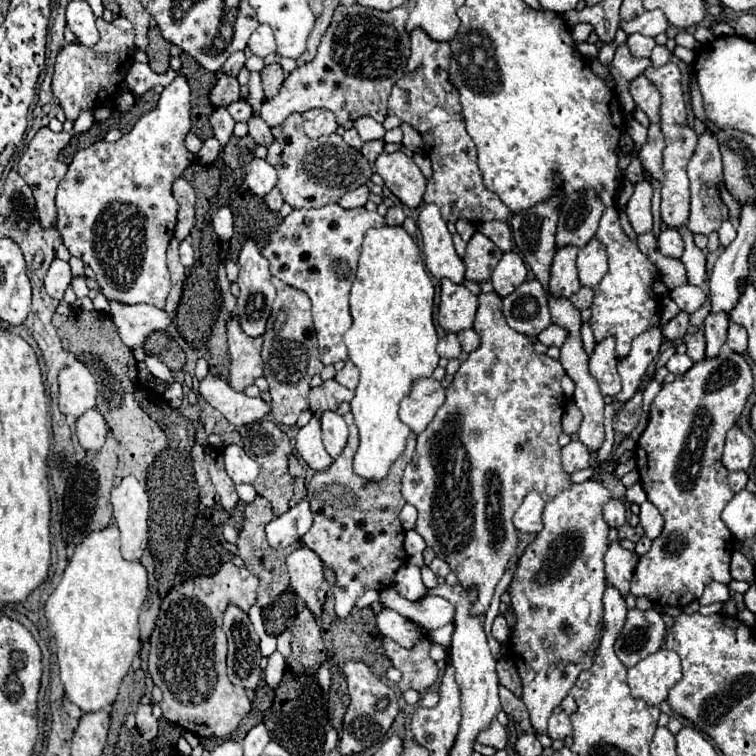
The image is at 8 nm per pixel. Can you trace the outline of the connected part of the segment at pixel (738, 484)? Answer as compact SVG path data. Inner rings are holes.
M732 471L732 473L728 475L728 483L730 483L730 489L732 489L734 493L738 493L738 491L742 491L742 489L746 487L748 475L746 475L744 471Z

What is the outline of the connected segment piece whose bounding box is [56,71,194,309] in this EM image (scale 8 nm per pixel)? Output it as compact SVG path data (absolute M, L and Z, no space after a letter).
M178 71L176 79L160 93L156 107L142 115L130 133L126 133L116 143L98 141L78 151L68 165L68 173L58 185L56 225L64 245L72 255L78 255L94 269L96 283L108 301L120 301L126 305L152 303L164 309L166 295L170 291L166 247L174 235L178 211L176 199L172 197L172 183L194 161L194 155L184 145L190 129L190 85L186 75Z

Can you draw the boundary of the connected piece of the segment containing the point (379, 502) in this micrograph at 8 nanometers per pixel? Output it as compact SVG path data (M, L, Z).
M350 413L344 415L350 435L344 451L332 461L326 471L314 473L306 485L306 499L314 513L312 529L302 537L302 543L310 547L336 575L334 599L336 617L342 621L350 615L356 599L368 589L386 589L392 585L396 571L406 563L404 553L404 529L400 525L400 511L404 507L404 497L400 493L400 481L404 467L414 455L416 435L412 433L406 443L406 451L392 465L390 475L380 483L370 483L352 471L352 459L358 449L358 429Z

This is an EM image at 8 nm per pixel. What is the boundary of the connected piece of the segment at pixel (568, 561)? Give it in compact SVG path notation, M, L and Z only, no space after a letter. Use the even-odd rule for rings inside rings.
M588 479L580 485L558 493L546 503L542 521L544 529L538 533L536 541L526 547L524 555L518 559L518 569L508 593L512 597L512 607L516 615L516 629L510 637L514 649L514 663L522 677L522 701L530 713L530 725L536 735L546 733L548 719L552 711L562 703L572 685L576 683L580 671L592 665L592 657L600 645L602 637L602 593L606 589L604 575L604 553L608 549L608 525L602 519L602 509L610 501L610 491Z

